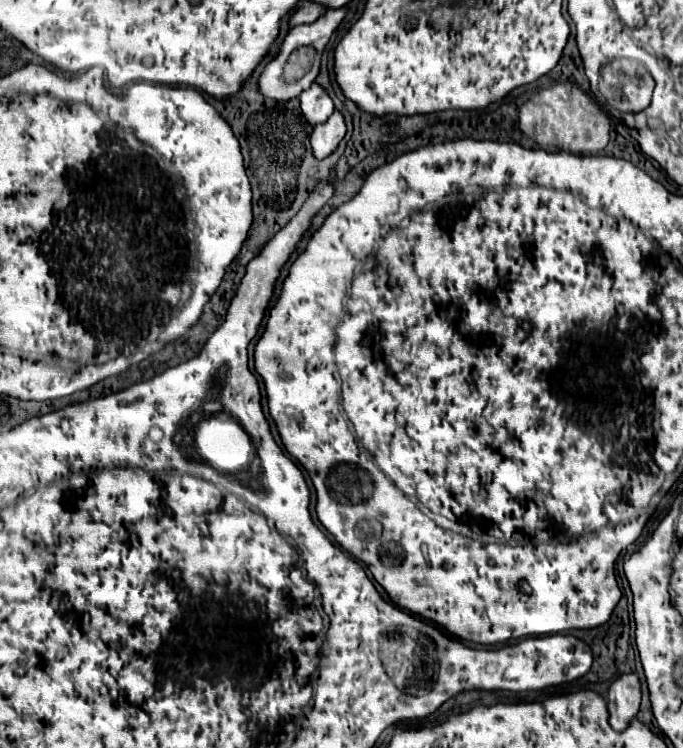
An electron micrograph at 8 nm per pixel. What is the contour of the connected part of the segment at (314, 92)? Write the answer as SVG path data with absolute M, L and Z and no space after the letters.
M319 84L301 94L301 114L309 126L323 124L333 114L333 102Z

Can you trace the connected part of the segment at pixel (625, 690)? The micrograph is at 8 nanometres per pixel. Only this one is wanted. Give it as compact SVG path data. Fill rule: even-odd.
M623 674L609 688L609 722L613 730L623 732L637 718L641 704L641 686L635 674Z

